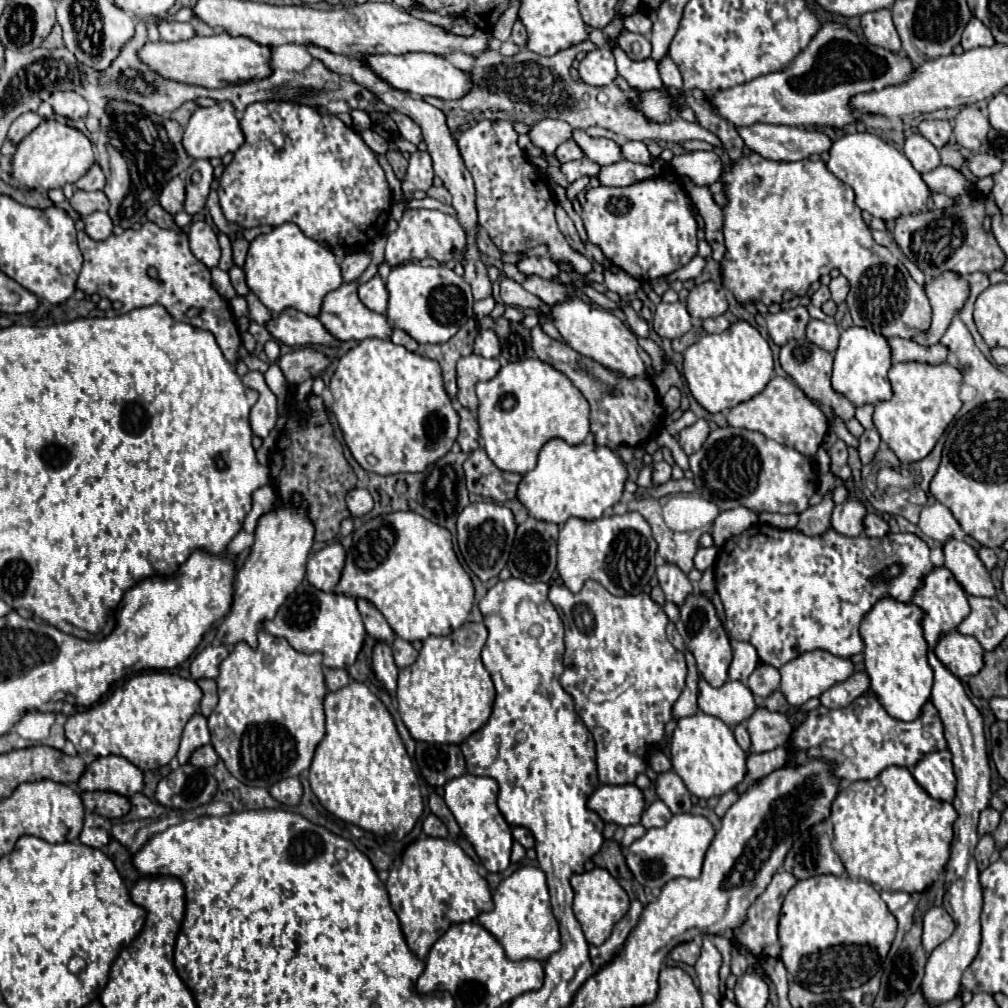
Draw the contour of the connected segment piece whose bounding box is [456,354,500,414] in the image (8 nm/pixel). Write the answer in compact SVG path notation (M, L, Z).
M470 354L466 358L458 360L458 402L468 408L472 414L476 414L478 408L478 396L474 392L476 382L492 380L496 372L500 370L498 360L486 360L482 356Z

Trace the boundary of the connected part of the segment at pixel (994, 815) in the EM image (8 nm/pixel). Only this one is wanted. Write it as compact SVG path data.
M986 808L982 810L980 814L980 824L978 824L978 836L984 836L984 834L992 834L996 830L996 826L1000 824L1000 814L994 810L994 808Z

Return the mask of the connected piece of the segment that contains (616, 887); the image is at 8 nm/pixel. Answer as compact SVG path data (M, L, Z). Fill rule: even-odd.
M594 868L590 872L572 876L572 888L574 888L574 916L580 922L588 944L600 946L610 936L614 924L628 912L630 906L628 894L622 890L616 878L610 876L610 872L604 868Z

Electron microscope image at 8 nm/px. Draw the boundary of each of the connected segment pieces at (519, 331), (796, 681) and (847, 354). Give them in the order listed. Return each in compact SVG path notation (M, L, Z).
M500 316L500 318L494 320L494 328L492 330L496 332L496 336L500 340L502 358L506 362L534 358L530 330L524 328L520 322L510 322L504 316Z
M814 650L814 652L800 654L798 658L790 660L788 664L784 664L780 668L780 676L782 676L780 692L790 702L790 706L798 708L798 706L804 706L812 698L820 698L820 694L824 690L828 690L830 686L834 686L838 682L848 680L852 674L854 674L854 666L852 666L850 660L832 656L830 652L824 652L824 650Z
M850 326L840 336L840 346L834 352L834 372L832 388L846 394L854 406L876 404L880 400L892 398L892 388L888 384L888 368L892 366L892 350L888 338L868 332L868 328Z

